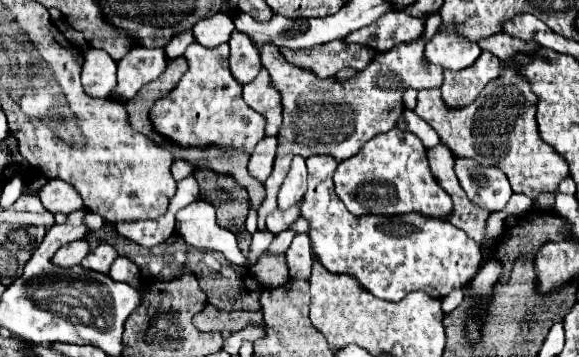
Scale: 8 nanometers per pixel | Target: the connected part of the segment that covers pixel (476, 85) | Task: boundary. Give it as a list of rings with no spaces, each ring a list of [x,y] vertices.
[[[484,51],[474,65],[460,71],[446,71],[442,85],[446,105],[452,109],[470,105],[478,97],[478,93],[488,85],[488,81],[498,77],[500,65],[502,65],[500,59]]]

